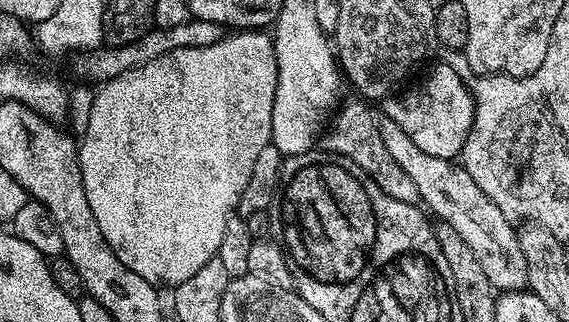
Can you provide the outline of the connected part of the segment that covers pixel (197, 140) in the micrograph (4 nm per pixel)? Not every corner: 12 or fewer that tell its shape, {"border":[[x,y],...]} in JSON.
{"border":[[271,34],[99,88],[88,207],[156,287],[218,256],[272,135]]}

